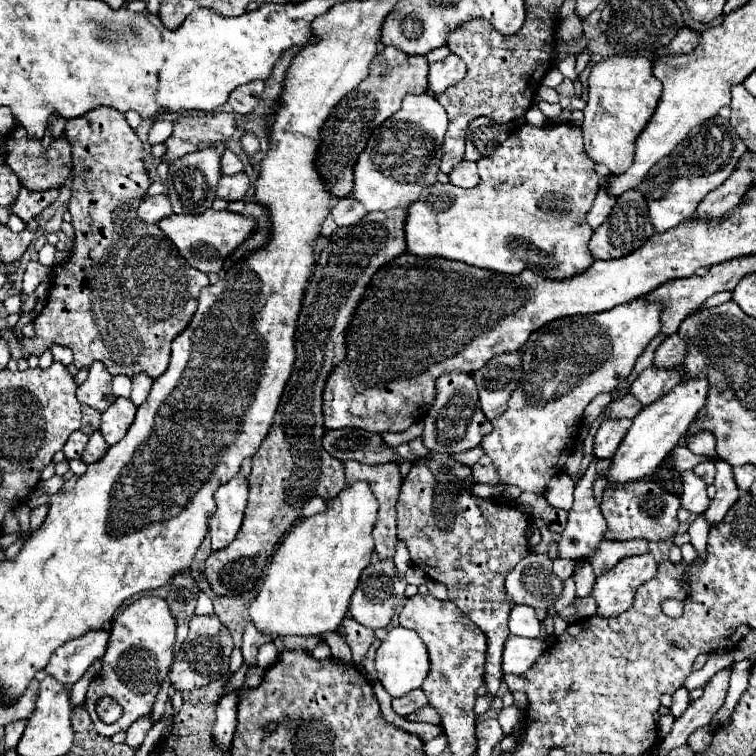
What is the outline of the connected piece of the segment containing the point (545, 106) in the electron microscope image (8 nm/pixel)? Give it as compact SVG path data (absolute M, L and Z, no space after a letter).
M537 102L537 106L541 108L541 112L549 118L549 120L555 120L561 112L563 112L563 108L561 108L561 104L549 104L549 102Z

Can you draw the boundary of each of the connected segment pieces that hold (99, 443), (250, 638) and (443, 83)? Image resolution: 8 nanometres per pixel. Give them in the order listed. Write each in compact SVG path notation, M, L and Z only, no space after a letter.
M97 430L97 432L93 432L93 434L89 436L87 448L85 448L85 452L83 452L81 460L83 460L85 464L93 464L93 462L97 462L97 460L105 454L105 448L107 448L107 442L103 440L101 432Z
M249 624L245 628L243 646L241 646L241 650L243 650L243 664L245 666L255 666L257 664L257 648L261 644L265 644L265 642L267 642L267 638L253 624Z
M449 54L445 60L431 62L429 64L429 90L433 94L441 94L449 86L457 84L465 76L465 72L467 72L465 62L455 54Z

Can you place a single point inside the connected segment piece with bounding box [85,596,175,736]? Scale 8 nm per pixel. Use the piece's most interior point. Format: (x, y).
(140, 651)

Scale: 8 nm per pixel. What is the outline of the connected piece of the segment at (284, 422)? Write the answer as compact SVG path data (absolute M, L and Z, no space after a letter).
M407 208L369 212L357 224L339 228L319 254L297 322L295 368L283 392L269 436L253 456L249 504L243 526L239 536L227 548L211 552L207 558L207 582L217 594L227 596L253 590L271 554L287 536L289 528L299 520L301 508L315 496L331 500L345 488L343 462L321 448L325 434L323 388L329 372L345 360L345 336L353 320L353 312L357 312L357 306L367 292L369 280L373 280L377 268L405 252L405 210Z

